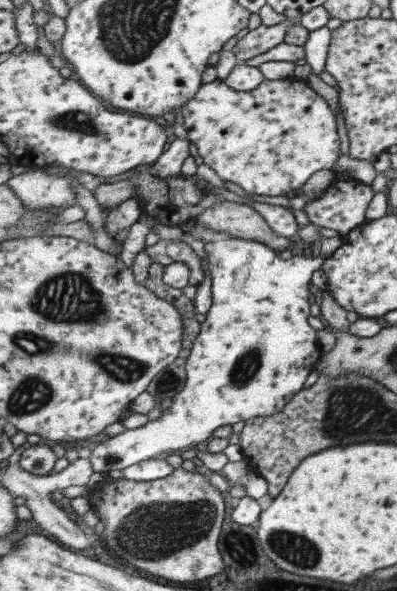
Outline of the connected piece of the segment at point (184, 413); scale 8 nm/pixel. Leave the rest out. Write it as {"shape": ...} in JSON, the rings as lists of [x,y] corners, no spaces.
{"shape":[[[196,223],[191,235],[205,243],[212,279],[212,305],[202,319],[199,337],[186,361],[188,373],[183,391],[159,419],[148,420],[140,427],[128,429],[93,447],[90,460],[94,471],[105,475],[113,469],[122,470],[139,461],[155,459],[161,453],[175,454],[213,437],[221,426],[235,425],[254,417],[275,415],[305,387],[307,377],[317,367],[322,352],[317,346],[317,330],[309,325],[312,296],[309,282],[317,269],[322,269],[323,256],[291,256],[281,259],[278,250],[258,240],[241,239],[224,231],[215,231]]]}

